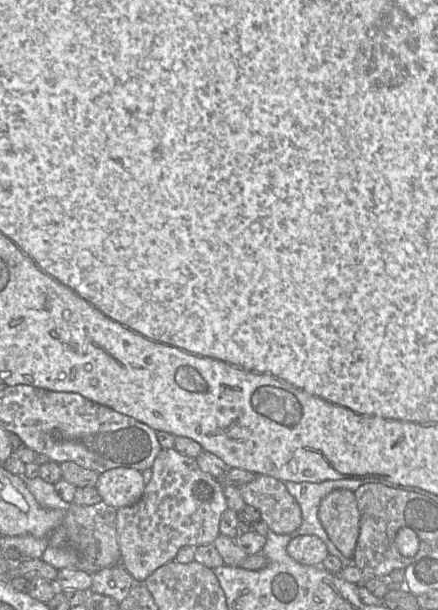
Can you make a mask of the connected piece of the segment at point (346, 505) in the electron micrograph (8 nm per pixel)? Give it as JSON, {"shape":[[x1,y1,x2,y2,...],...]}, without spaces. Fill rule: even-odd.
{"shape":[[336,489,323,498,319,520,341,553,353,560,359,536,359,511,354,491]]}

